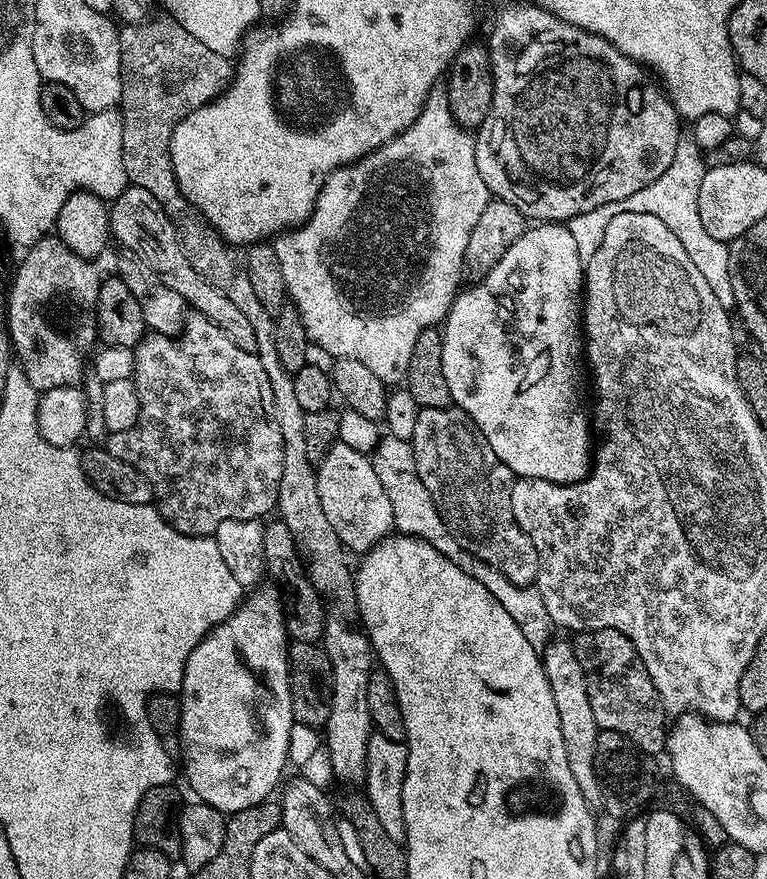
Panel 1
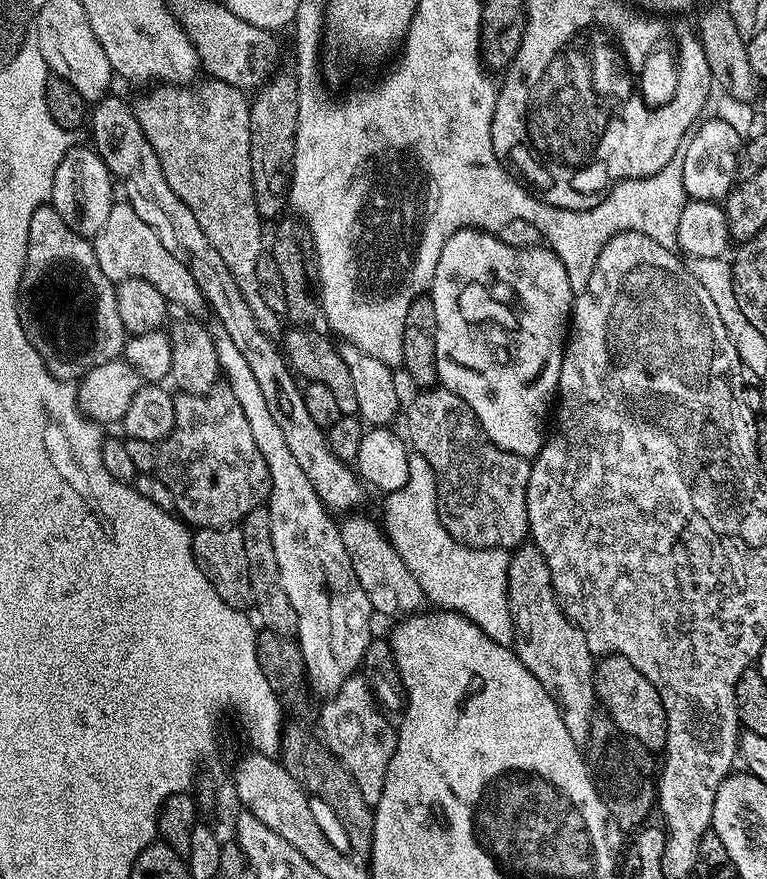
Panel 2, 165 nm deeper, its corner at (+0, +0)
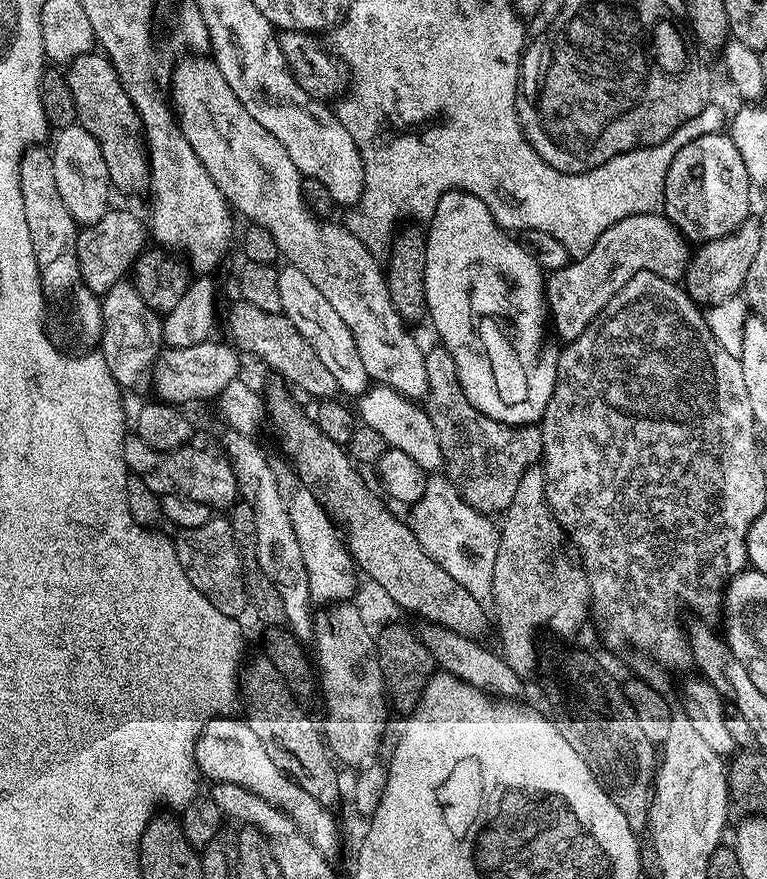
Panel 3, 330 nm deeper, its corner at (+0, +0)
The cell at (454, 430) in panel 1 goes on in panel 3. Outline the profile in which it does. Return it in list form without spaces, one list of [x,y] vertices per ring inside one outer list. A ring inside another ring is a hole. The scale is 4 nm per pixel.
[[[429,347],[424,354],[428,379],[426,411],[442,446],[443,471],[475,512],[503,514],[514,499],[522,474],[543,457],[542,434],[539,427],[503,424],[477,410],[466,398],[462,382],[458,382],[450,350],[435,347]]]

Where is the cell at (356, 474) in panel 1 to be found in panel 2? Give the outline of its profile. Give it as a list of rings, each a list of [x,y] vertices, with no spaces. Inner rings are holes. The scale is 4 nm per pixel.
[[[348,514],[339,521],[342,546],[346,546],[346,554],[350,554],[350,562],[354,566],[354,574],[358,574],[358,582],[362,582],[362,590],[366,590],[366,598],[370,598],[373,613],[384,616],[403,618],[419,613],[425,607],[424,591],[418,586],[418,578],[410,574],[406,562],[394,550],[381,525],[376,524],[368,516]]]

